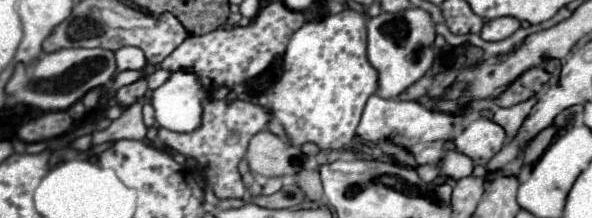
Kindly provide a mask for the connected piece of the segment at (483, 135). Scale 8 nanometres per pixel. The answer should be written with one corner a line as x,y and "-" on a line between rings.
470,118
466,126
454,136
454,146
458,152
472,158
474,164
486,166
496,152
504,146
506,136
500,132
498,124
488,118

